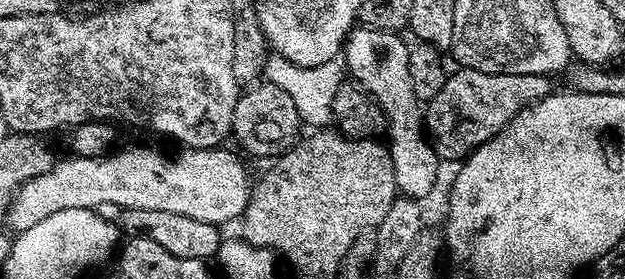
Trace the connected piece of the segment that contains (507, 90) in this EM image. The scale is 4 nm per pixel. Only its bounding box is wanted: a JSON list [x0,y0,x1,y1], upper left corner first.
[424,68,555,162]

